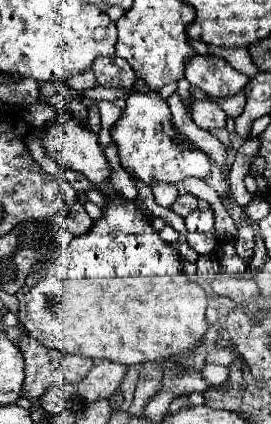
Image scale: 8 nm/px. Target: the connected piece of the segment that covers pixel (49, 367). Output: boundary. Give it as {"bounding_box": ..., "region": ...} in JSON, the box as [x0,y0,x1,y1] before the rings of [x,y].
{"bounding_box":[18,335,94,399],"region":[[[22,335],[18,349],[24,355],[24,369],[26,369],[26,379],[22,385],[22,395],[26,399],[40,399],[48,389],[52,389],[54,385],[58,385],[58,381],[70,381],[70,383],[80,383],[90,369],[94,367],[94,361],[82,355],[72,355],[72,353],[62,353],[56,349],[46,349],[44,345],[36,343],[36,339],[32,339],[30,335]]]}

